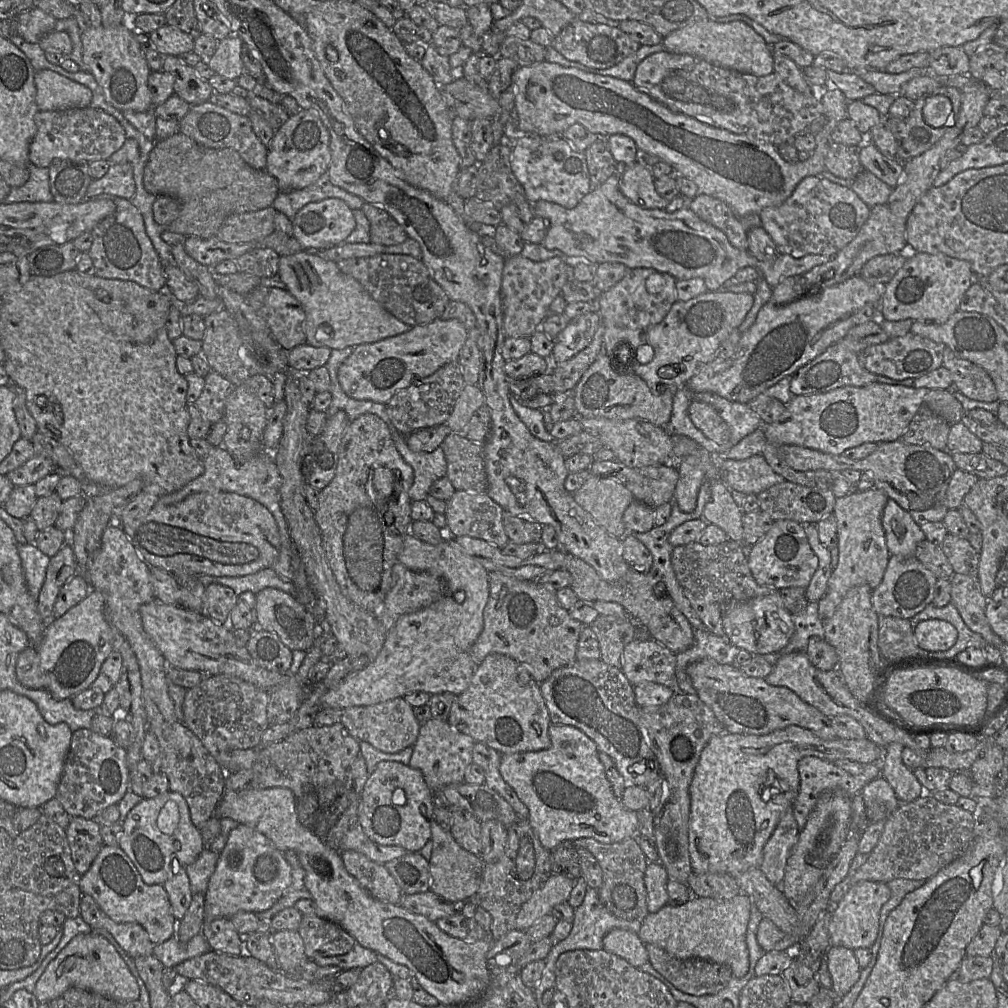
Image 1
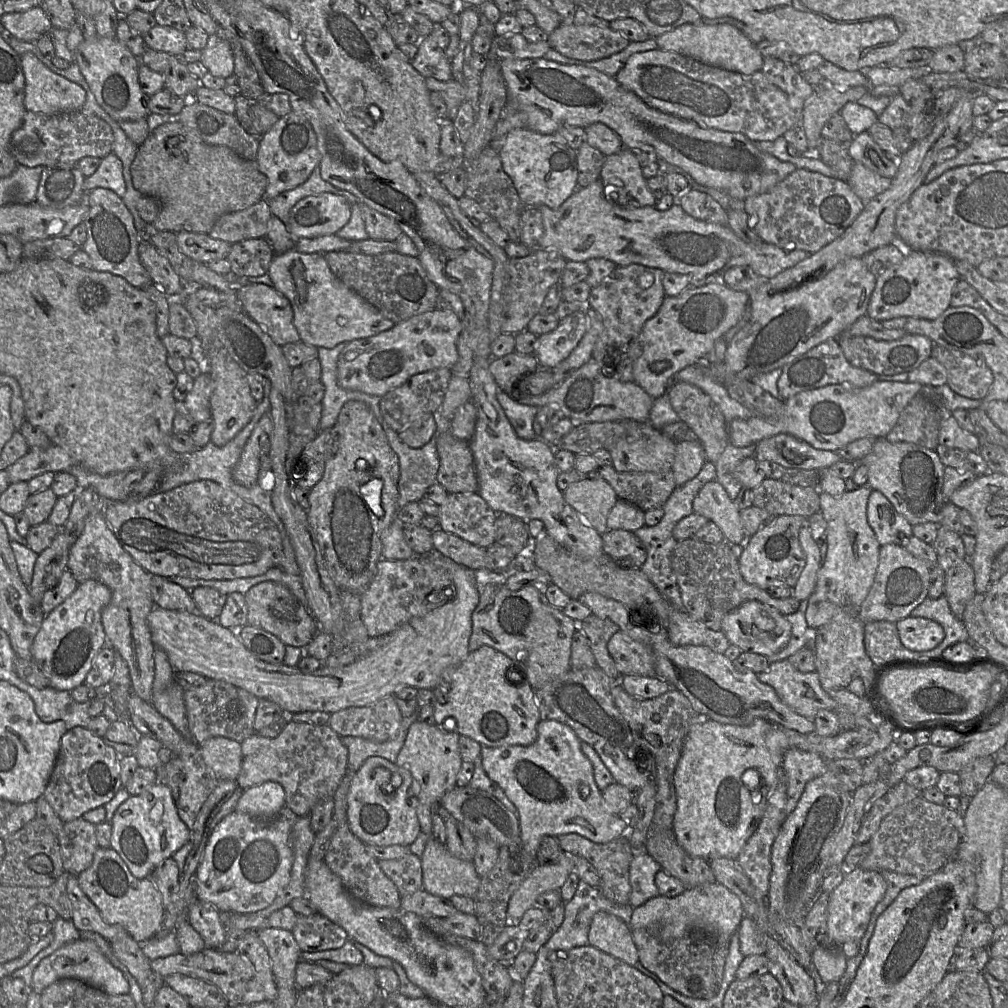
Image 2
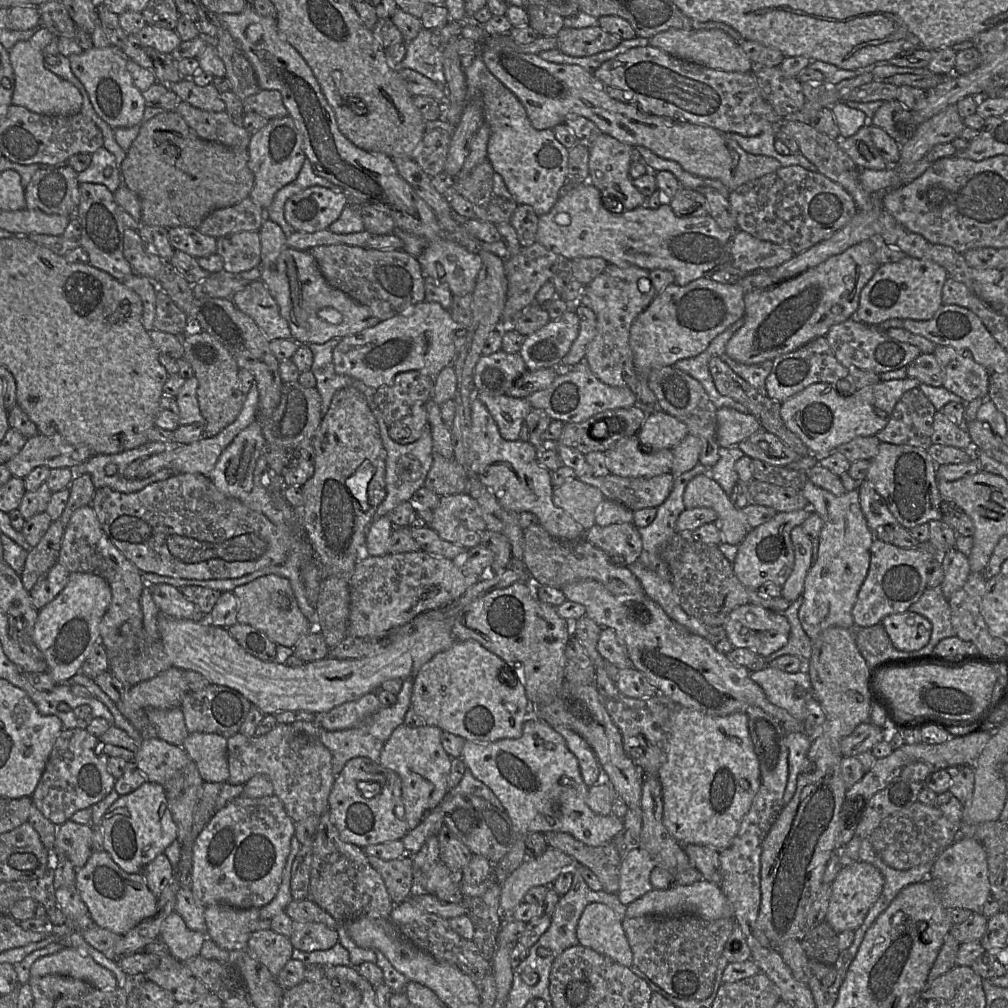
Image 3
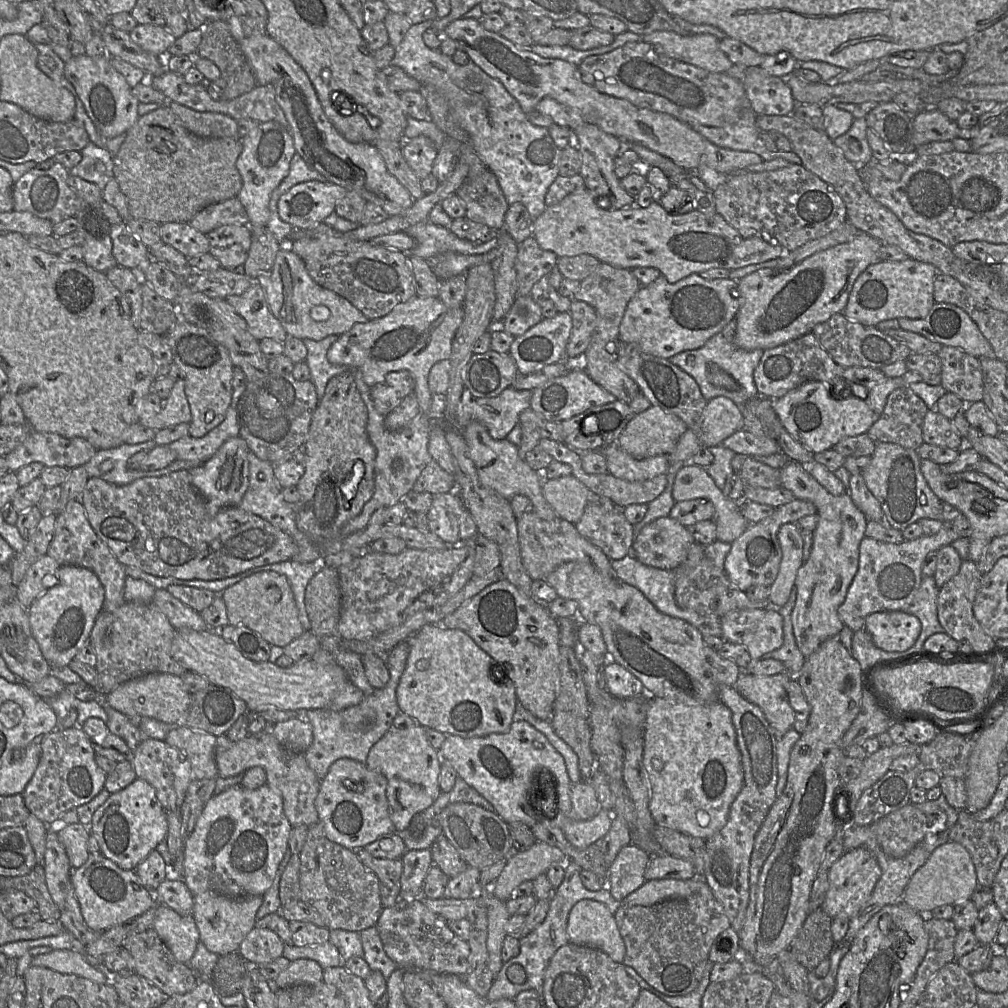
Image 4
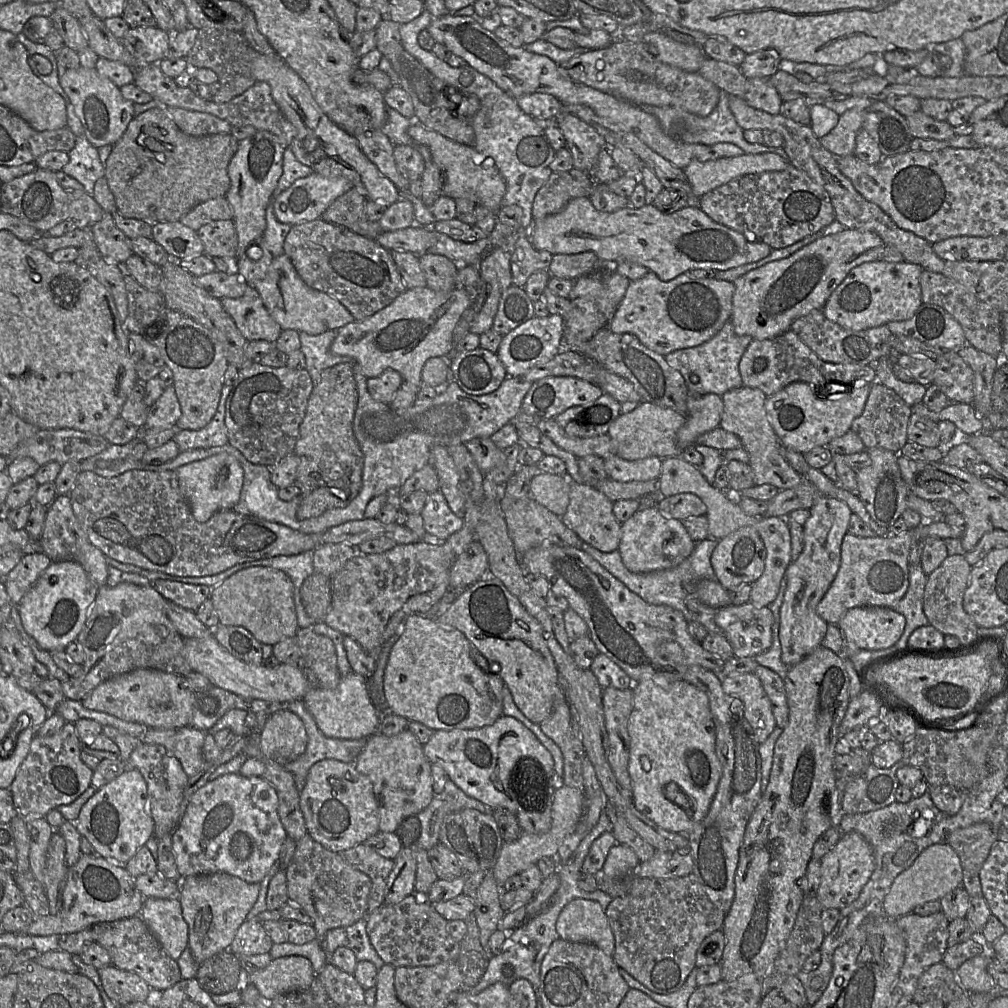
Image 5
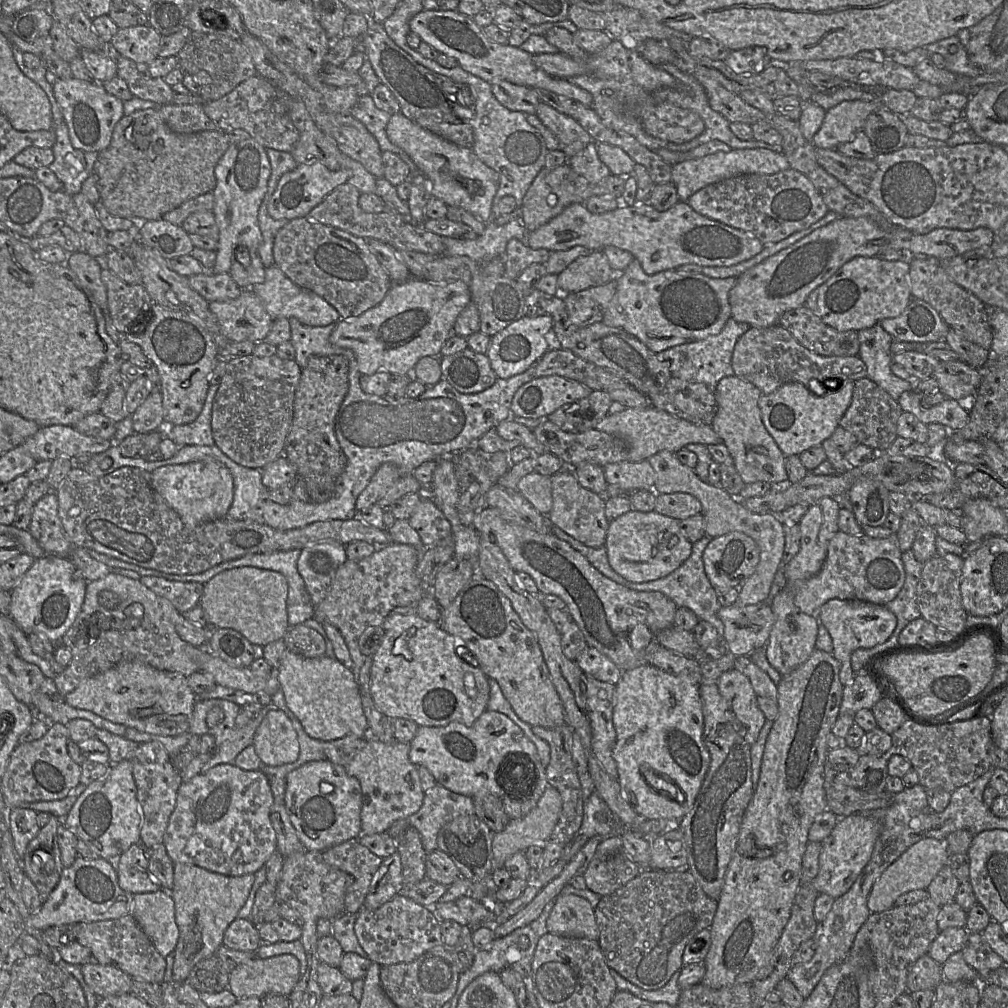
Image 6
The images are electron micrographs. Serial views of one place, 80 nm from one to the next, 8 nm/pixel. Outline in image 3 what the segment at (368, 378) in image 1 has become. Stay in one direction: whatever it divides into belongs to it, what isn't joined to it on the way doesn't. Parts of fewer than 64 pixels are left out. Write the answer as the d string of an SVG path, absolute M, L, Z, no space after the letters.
M424 300L392 318L380 321L374 327L342 338L333 350L335 371L360 380L373 389L392 385L397 374L408 371L418 371L435 379L444 367L452 365L455 359L455 335L461 329L464 329L463 325L456 322L448 310L439 303Z

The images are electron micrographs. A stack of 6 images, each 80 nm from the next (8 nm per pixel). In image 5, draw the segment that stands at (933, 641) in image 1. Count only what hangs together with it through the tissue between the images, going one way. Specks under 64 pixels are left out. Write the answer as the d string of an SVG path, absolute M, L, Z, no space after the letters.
M888 607L849 609L838 622L846 649L881 650L896 644L904 632L905 617Z

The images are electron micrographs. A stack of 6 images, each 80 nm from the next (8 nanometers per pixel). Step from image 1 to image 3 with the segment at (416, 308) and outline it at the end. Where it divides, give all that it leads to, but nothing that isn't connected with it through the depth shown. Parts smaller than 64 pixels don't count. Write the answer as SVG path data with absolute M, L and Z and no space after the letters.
M345 244L316 246L308 251L334 288L370 308L381 321L412 308L425 299L425 277L417 258L401 250L376 250Z

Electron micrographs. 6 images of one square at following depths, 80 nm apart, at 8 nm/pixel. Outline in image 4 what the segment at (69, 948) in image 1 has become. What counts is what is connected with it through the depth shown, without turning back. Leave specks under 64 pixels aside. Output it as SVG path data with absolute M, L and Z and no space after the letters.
M53 950L38 955L32 959L31 965L49 968L62 974L74 974L98 984L109 982L107 976L92 966L84 954L75 950Z

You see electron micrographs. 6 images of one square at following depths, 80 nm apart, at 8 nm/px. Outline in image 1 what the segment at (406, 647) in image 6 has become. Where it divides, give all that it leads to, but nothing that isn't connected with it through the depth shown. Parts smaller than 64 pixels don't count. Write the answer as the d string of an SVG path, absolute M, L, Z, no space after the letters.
M489 654L477 666L469 687L456 695L446 720L458 731L471 736L501 754L533 752L549 748L549 726L552 724L547 706L540 691L540 684L530 675L525 665L501 654Z

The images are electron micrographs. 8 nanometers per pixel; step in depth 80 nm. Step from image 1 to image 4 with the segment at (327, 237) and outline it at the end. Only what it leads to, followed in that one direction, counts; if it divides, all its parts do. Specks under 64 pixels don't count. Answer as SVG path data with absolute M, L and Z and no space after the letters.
M307 181L299 183L283 194L278 201L278 213L280 218L293 227L295 231L306 231L324 223L326 218L334 213L337 202L344 198L347 189L336 185L319 181Z

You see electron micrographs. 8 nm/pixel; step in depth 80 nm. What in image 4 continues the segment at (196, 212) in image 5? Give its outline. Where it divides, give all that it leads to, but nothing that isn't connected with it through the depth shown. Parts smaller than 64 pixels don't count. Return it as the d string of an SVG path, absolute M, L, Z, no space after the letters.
M232 198L206 206L188 224L206 235L223 225L248 226L249 218L242 203L237 198Z

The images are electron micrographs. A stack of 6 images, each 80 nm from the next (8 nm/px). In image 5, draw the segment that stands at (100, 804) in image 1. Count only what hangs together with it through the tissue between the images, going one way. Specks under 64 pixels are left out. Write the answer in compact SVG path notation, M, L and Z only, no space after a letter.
M67 722L58 732L36 736L25 760L9 788L19 816L29 822L46 815L61 805L74 802L91 785L93 770L81 759L83 744L74 723Z

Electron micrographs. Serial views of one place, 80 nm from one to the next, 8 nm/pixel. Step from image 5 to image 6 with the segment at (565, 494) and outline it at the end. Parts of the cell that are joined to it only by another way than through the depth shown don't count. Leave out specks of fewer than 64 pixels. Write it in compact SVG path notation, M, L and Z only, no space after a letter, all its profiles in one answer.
M533 471L521 478L516 490L541 514L547 515L550 512L553 505L550 476Z

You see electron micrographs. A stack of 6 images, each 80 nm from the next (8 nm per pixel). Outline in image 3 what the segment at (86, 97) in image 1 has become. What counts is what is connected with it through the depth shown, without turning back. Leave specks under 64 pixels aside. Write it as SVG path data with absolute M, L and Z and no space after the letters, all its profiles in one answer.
M29 40L18 41L9 51L14 72L12 104L42 115L68 116L80 112L82 95L70 82L47 70L43 55Z

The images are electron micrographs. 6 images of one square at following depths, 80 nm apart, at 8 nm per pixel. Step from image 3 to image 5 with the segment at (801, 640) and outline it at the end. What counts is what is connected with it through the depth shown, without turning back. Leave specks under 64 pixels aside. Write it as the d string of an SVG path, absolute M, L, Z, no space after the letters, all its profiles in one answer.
M785 575L781 581L780 589L774 603L770 606L773 613L774 622L772 625L772 645L771 647L756 655L753 659L762 667L768 668L777 673L782 678L785 677L790 667L781 661L781 646L779 642L779 626L780 626L780 606L783 602L783 597L786 588Z

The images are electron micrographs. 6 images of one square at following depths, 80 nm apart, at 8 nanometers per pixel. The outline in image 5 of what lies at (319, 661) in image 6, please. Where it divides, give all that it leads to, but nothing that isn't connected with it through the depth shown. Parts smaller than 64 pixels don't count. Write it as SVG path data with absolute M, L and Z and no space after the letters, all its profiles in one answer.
M354 671L343 675L335 689L312 687L301 701L326 737L360 739L373 736L379 728L378 711L369 694L367 678Z

